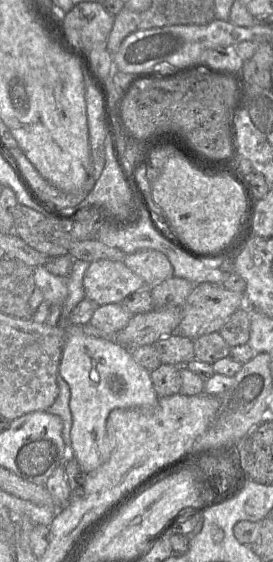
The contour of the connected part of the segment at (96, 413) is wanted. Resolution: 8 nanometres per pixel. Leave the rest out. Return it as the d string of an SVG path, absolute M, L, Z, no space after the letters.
M65 321L64 327L66 327L66 343L59 363L59 372L71 390L69 403L72 413L70 454L85 474L97 469L110 458L112 442L106 431L106 422L110 412L117 408L151 409L157 406L160 397L154 389L151 372L133 359L132 351L117 342L90 336L84 333L79 325Z

